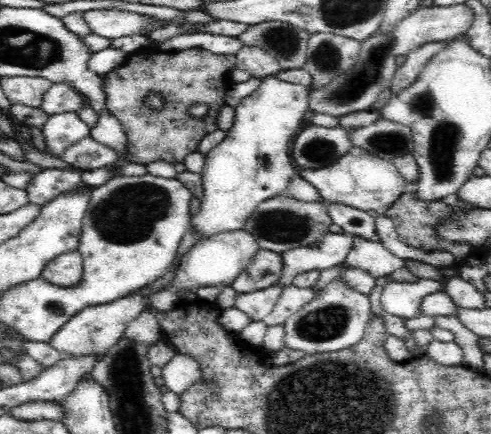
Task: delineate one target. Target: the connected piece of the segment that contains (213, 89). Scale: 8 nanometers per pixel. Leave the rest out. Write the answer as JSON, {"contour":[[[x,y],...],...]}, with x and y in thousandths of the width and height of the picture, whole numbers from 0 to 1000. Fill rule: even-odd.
{"contour":[[[283,113],[265,124],[257,143],[218,171],[196,175],[196,194],[212,210],[212,247],[230,270],[238,272],[259,311],[259,369],[299,382],[316,371],[332,371],[363,380],[381,357],[401,348],[409,318],[442,302],[444,256],[460,240],[458,214],[468,203],[466,164],[481,154],[481,127],[444,127],[426,115],[377,113],[363,120],[305,122],[299,113]],[[303,212],[324,212],[332,226],[332,251],[308,251],[293,228]],[[393,237],[422,242],[422,265],[413,274],[395,274],[381,251]]]}

